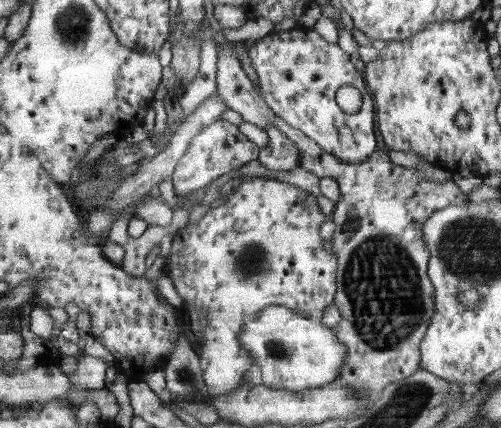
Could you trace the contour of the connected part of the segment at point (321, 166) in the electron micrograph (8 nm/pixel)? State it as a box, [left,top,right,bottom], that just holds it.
[216,44,468,399]

